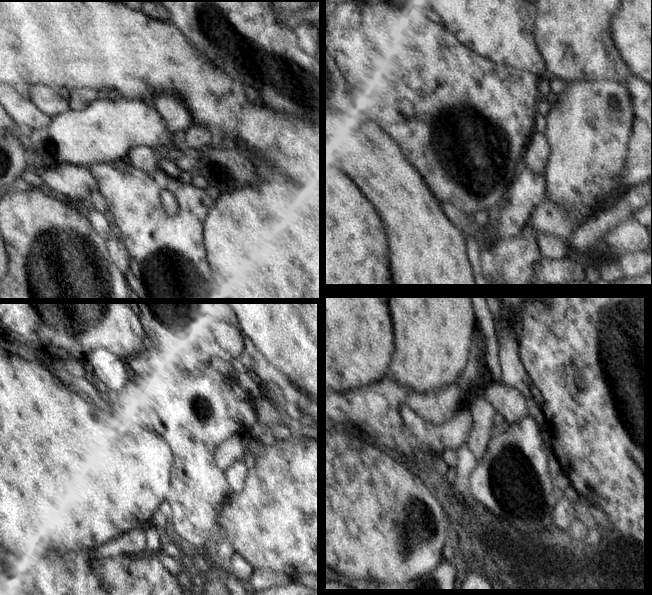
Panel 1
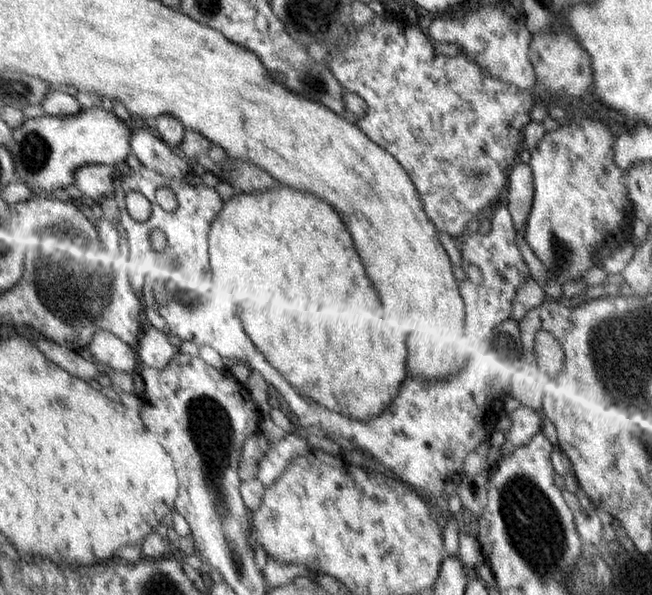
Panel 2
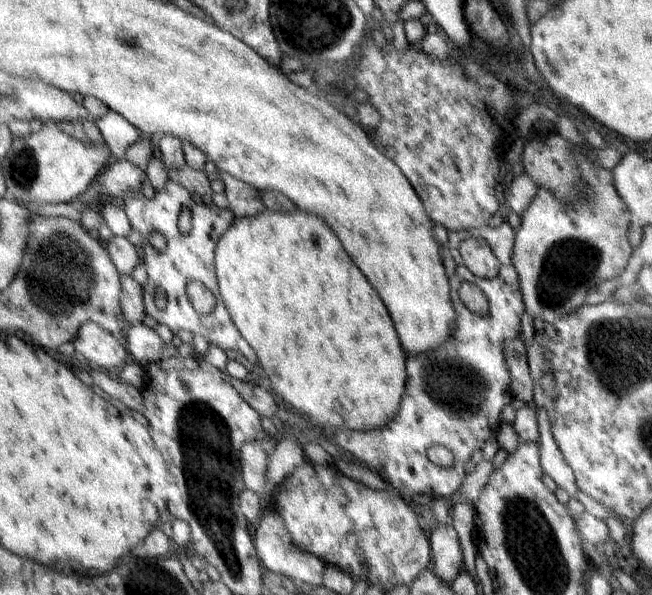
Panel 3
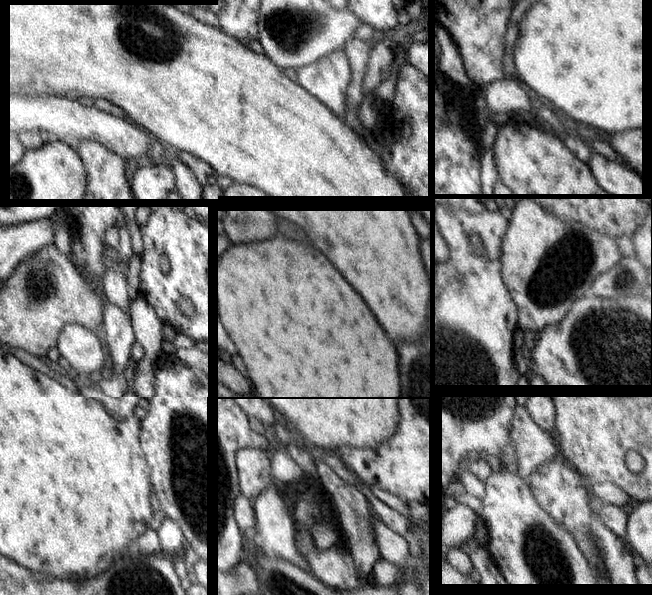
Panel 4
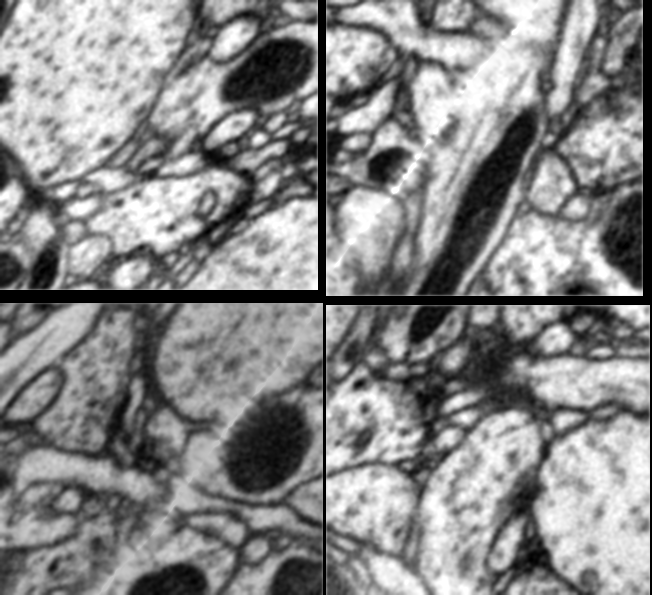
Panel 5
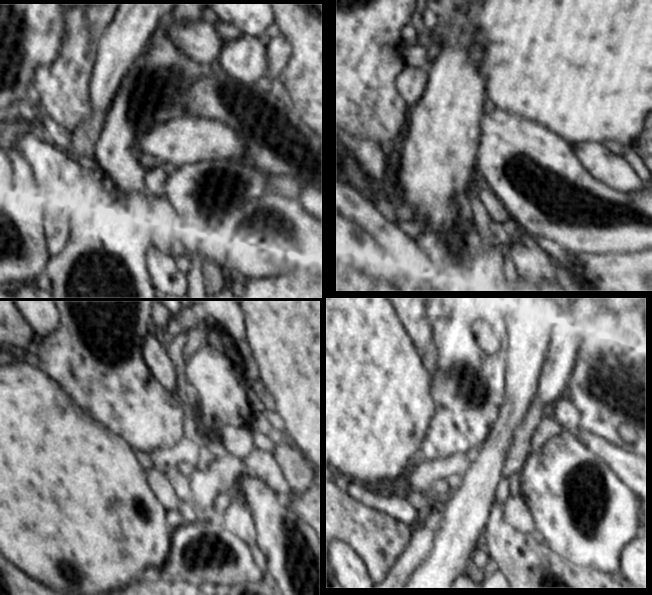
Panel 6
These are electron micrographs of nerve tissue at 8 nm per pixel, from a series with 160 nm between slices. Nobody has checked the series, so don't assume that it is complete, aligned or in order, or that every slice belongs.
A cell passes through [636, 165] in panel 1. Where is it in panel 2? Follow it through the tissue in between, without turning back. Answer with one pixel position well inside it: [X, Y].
[646, 144]

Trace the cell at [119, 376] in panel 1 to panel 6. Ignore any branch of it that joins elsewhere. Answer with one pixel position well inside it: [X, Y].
[36, 307]

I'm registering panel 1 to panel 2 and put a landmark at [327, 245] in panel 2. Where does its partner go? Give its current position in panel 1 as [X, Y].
[333, 228]

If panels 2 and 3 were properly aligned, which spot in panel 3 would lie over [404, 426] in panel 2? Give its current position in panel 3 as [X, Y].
[399, 424]

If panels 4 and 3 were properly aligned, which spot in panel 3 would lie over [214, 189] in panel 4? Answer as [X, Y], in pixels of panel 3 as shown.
[204, 184]

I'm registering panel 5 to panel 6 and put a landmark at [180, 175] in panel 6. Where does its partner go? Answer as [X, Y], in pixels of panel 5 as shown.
[407, 143]

